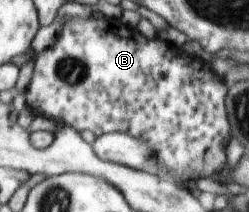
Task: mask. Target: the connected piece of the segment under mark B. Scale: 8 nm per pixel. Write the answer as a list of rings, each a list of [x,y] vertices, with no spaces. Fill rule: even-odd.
[[[88,16],[65,20],[59,40],[37,54],[26,98],[35,115],[65,124],[75,131],[91,131],[95,138],[119,131],[143,139],[149,145],[159,175],[185,187],[189,181],[208,177],[223,169],[223,149],[227,137],[232,134],[229,133],[231,122],[227,121],[228,115],[225,115],[223,107],[223,99],[227,99],[227,86],[218,74],[211,73],[211,69],[197,59],[189,59],[187,79],[187,55],[179,48],[167,45],[165,59],[163,41],[143,39],[137,31],[131,31],[117,19]]]

